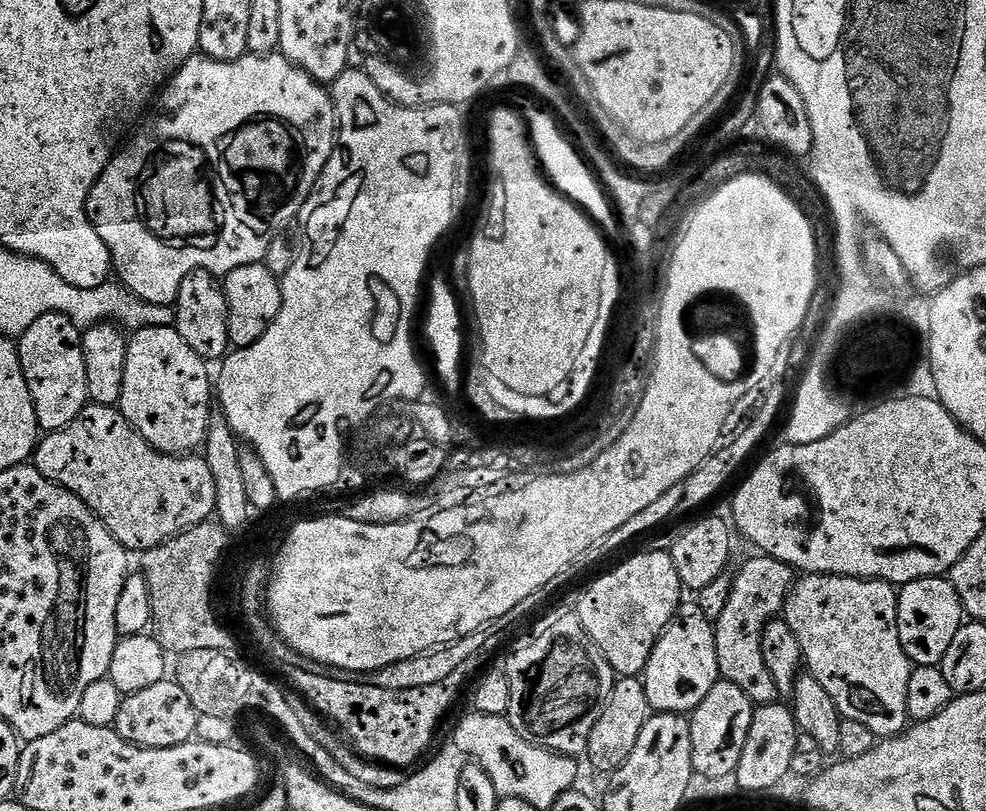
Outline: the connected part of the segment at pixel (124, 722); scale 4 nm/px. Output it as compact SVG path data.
M165 678L162 682L154 682L147 690L138 690L138 694L124 696L114 727L118 735L131 744L143 748L169 748L189 743L196 736L200 718L194 702L190 702L190 694L186 694L175 679Z

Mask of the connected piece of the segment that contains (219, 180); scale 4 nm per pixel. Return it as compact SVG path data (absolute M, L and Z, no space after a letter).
M203 54L191 56L175 76L163 85L159 96L155 101L156 113L145 122L144 129L128 145L125 143L113 155L112 161L90 190L88 217L94 230L98 230L98 238L102 238L110 250L112 267L119 283L146 302L172 306L176 303L182 282L190 274L211 272L213 276L223 278L242 266L263 261L270 242L299 217L302 206L316 187L326 162L336 149L338 121L331 91L319 80L306 74L306 70L290 63L283 54L246 54L237 60L212 60Z

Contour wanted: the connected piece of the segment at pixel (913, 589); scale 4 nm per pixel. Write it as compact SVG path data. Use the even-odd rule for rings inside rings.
M931 576L910 582L899 589L898 638L902 638L902 646L913 665L939 666L946 650L950 650L950 642L954 642L954 634L958 634L960 625L965 623L965 620L964 607L958 598L958 590L954 590L951 579L944 576Z

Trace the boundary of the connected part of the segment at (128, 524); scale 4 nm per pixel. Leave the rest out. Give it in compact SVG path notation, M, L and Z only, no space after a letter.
M89 402L82 410L82 414L78 414L78 418L74 418L74 422L70 422L70 426L66 426L57 432L47 433L37 443L34 453L34 467L47 480L52 480L55 484L61 484L63 488L74 493L94 515L99 516L100 521L111 530L113 538L132 554L136 554L136 552L137 554L143 554L160 544L165 544L167 540L174 538L179 532L183 532L184 529L192 528L195 524L201 524L203 520L213 519L216 512L214 477L210 472L210 466L207 465L206 460L196 454L169 454L167 452L159 452L156 448L151 448L142 439L139 432L132 427L132 423L121 414L119 407L110 404L93 404Z

